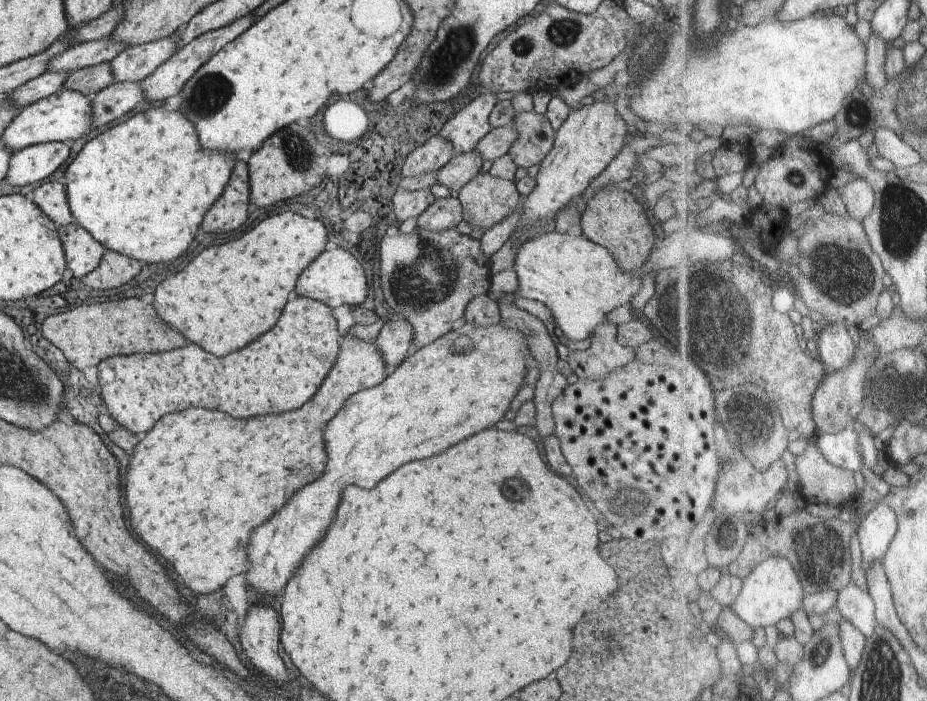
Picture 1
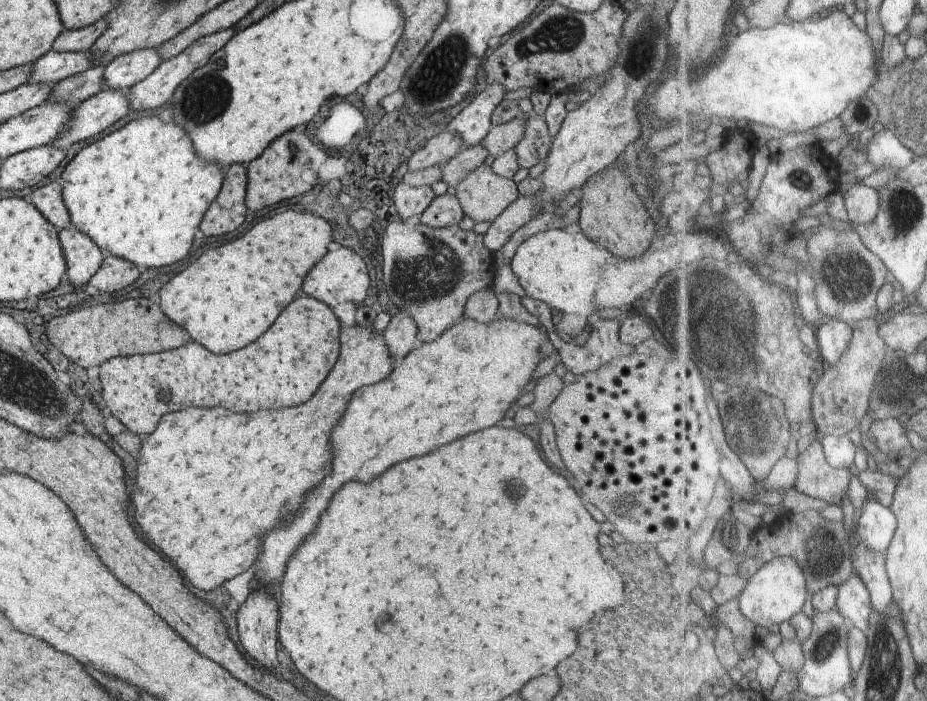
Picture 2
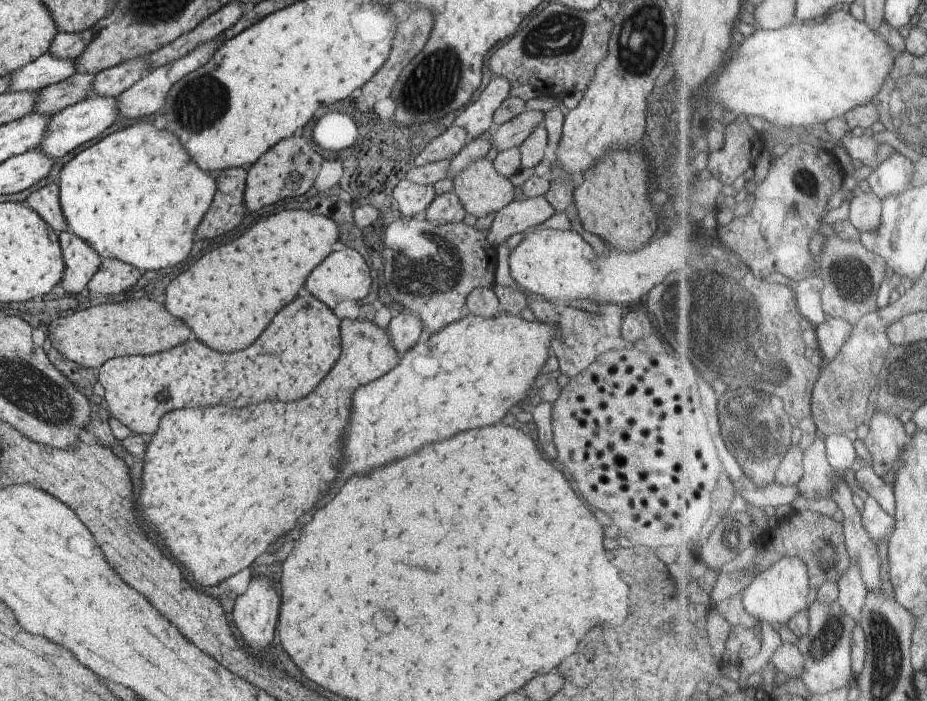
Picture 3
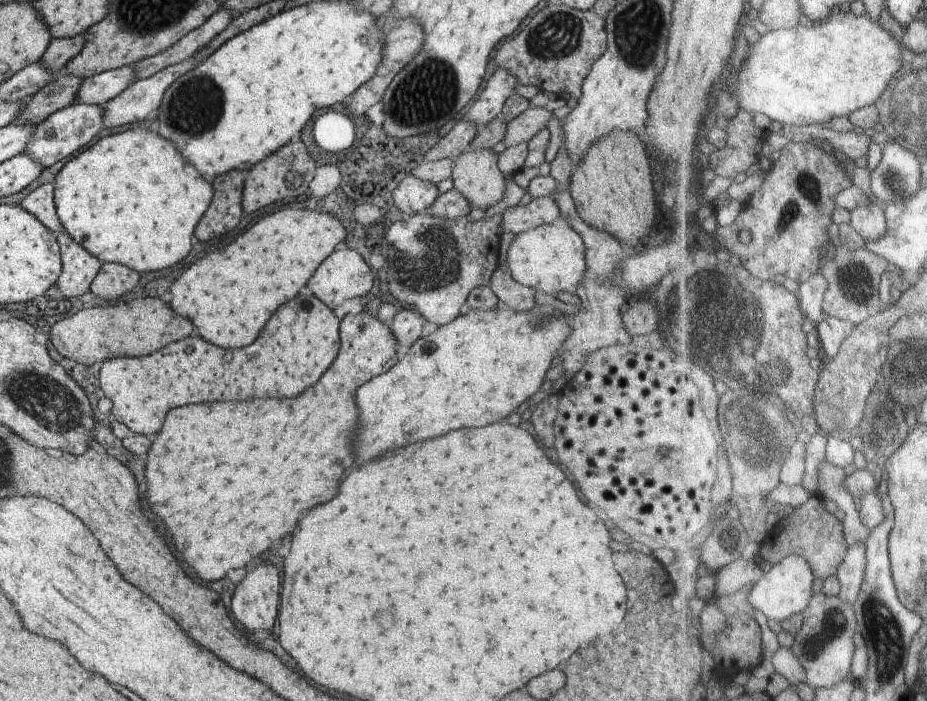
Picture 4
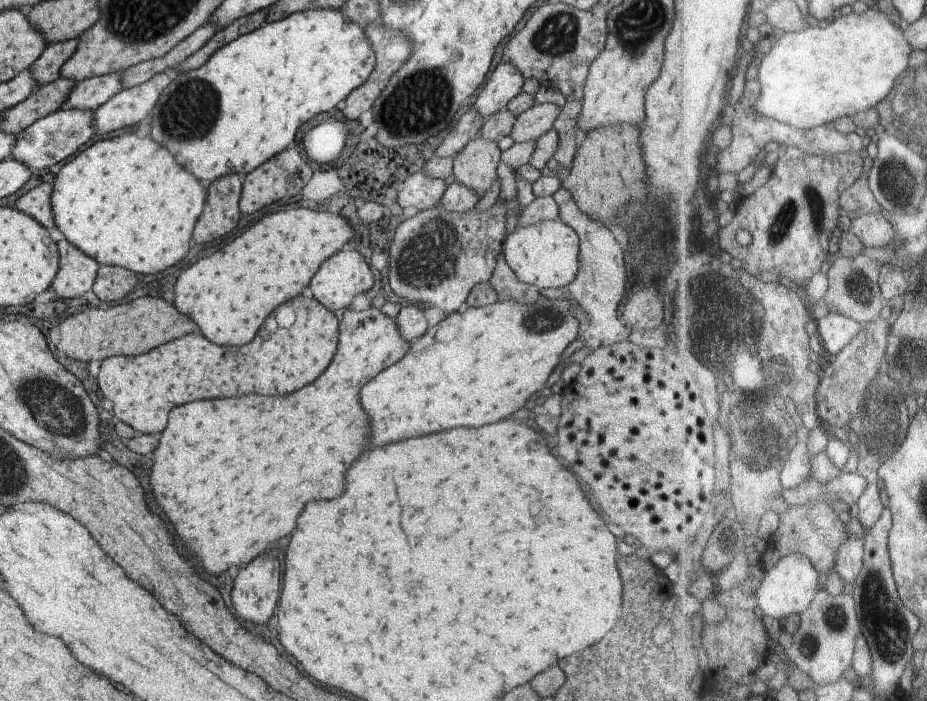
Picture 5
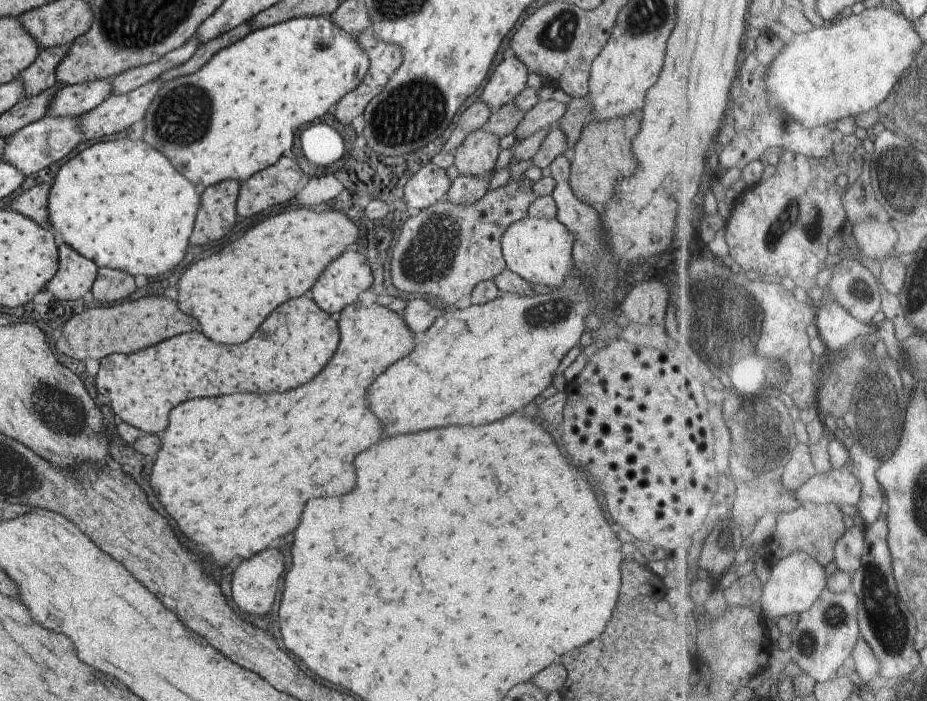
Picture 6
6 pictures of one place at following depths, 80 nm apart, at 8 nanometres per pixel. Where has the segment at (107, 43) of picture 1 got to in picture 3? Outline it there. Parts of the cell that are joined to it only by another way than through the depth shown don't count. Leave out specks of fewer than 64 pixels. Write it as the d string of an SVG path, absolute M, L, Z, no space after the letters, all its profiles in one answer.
M48 52L43 53L33 62L14 70L3 93L23 91L35 93L73 74L75 74L73 61L61 61L53 58Z

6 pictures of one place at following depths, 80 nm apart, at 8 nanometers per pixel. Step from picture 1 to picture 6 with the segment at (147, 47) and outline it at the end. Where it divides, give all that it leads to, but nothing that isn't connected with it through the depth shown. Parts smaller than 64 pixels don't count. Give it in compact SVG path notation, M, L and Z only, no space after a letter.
M111 78L63 85L49 102L48 116L80 116L111 95Z

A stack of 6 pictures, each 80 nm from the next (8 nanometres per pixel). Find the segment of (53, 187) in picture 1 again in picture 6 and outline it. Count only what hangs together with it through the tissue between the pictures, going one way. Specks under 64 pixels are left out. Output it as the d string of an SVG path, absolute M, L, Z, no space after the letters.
M41 183L29 188L19 196L16 196L10 205L11 210L26 216L49 230L49 220L47 220L47 197L50 184Z

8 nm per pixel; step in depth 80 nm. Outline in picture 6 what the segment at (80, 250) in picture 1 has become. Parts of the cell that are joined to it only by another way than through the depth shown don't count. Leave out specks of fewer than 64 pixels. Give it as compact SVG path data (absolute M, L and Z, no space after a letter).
M64 243L57 244L56 248L58 268L54 276L45 283L44 290L55 301L77 300L90 291L98 267Z

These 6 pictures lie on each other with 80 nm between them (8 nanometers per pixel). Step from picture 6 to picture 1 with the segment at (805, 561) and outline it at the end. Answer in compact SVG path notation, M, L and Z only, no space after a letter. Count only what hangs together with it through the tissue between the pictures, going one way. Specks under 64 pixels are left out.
M771 557L763 562L747 579L741 595L733 604L733 610L755 629L779 624L791 618L797 610L803 610L806 598L803 580L793 562L785 557Z

